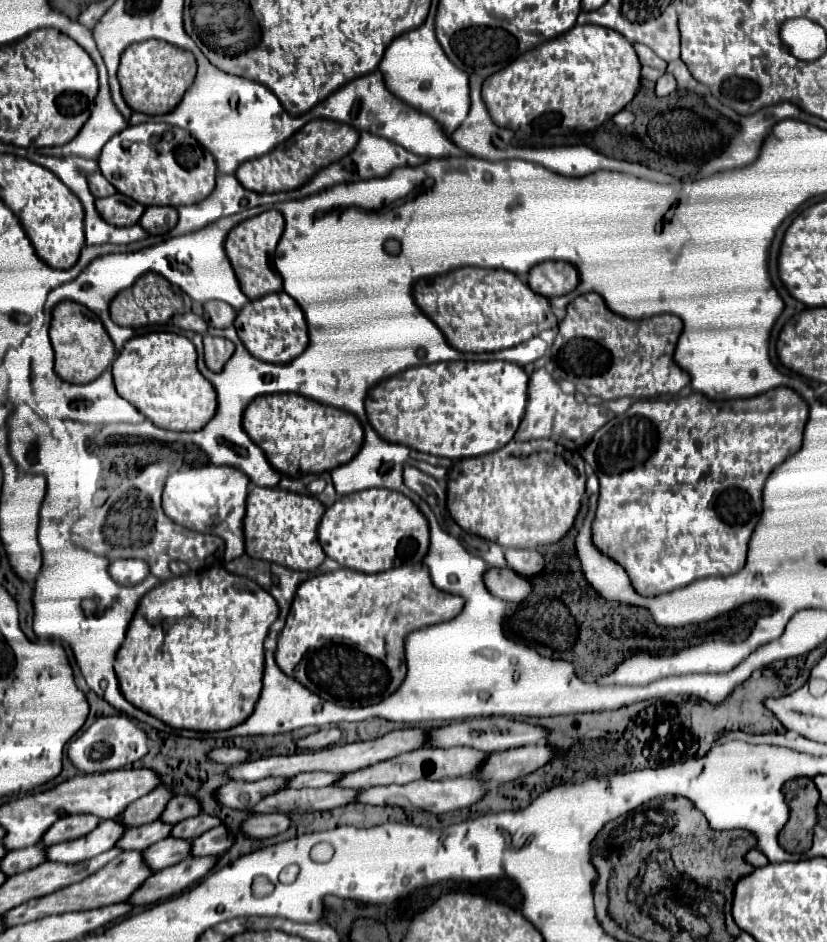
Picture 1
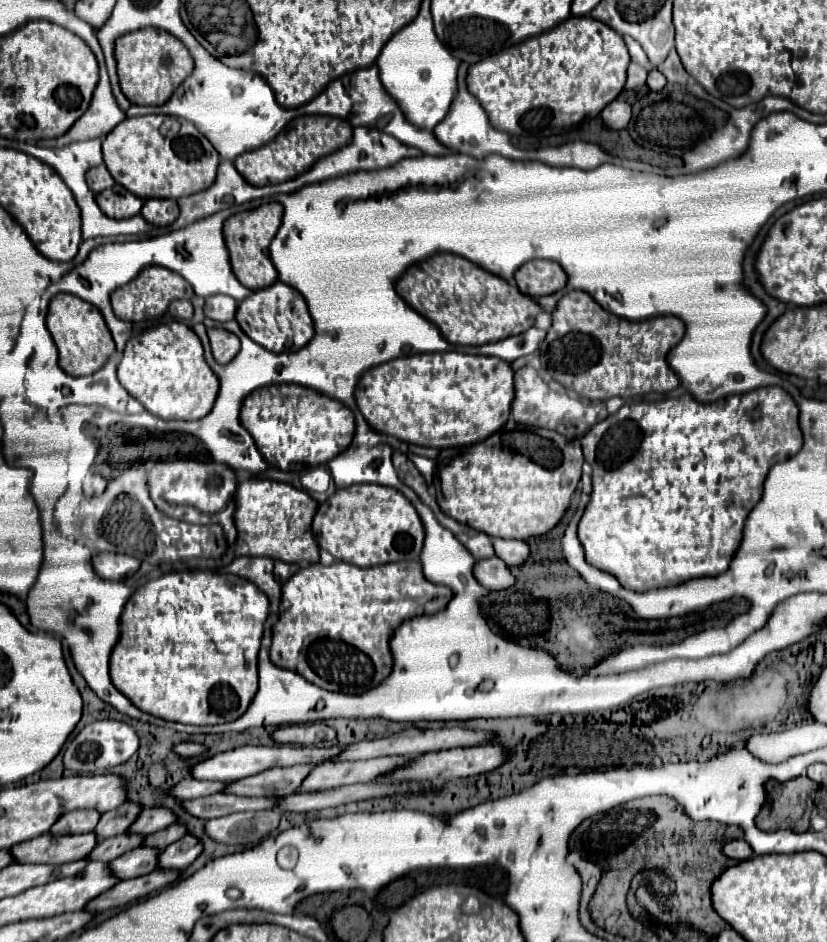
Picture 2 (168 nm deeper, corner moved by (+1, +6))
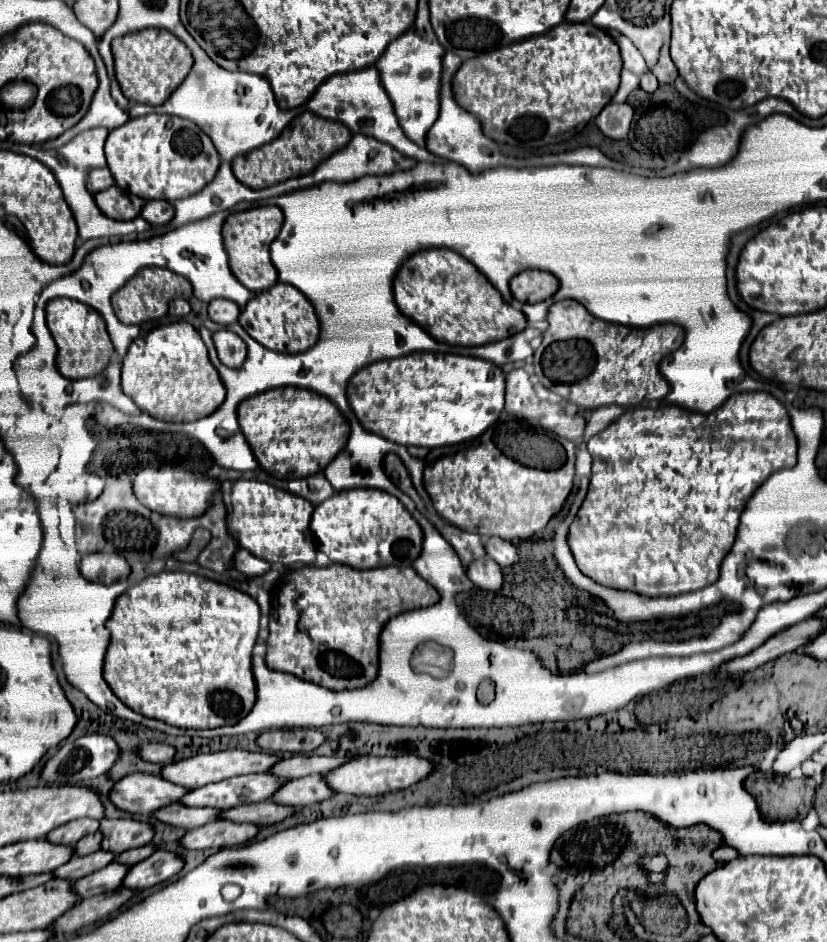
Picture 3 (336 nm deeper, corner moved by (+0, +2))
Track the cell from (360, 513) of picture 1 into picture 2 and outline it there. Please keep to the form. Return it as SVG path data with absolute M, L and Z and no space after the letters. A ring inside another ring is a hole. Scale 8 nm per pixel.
M361 483L335 491L313 517L313 537L337 561L371 567L391 561L419 559L425 529L415 507L393 487Z

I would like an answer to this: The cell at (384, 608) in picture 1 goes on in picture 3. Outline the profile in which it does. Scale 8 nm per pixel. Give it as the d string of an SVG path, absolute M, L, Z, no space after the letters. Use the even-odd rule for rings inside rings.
M334 563L334 565L328 565L328 567L316 567L316 565L306 565L302 567L304 571L300 569L292 569L288 573L284 573L280 577L280 589L276 589L276 605L274 605L274 615L270 619L270 637L268 637L268 653L266 653L266 665L274 671L284 671L284 673L292 673L304 681L310 681L310 683L316 683L320 687L326 687L330 691L342 691L342 689L358 689L358 687L366 687L370 685L376 677L378 677L378 651L380 651L380 633L384 629L384 625L404 613L404 611L412 611L412 609L420 609L420 607L430 607L434 603L440 601L440 593L430 585L426 583L422 577L418 577L418 573L412 569L412 567L396 567L396 565L390 565L390 567L376 567L376 569L354 569L354 567L348 567L348 565L340 565L340 563Z

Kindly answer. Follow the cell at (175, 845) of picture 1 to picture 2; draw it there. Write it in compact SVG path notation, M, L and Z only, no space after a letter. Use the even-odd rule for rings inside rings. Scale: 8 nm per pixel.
M137 847L109 863L111 875L115 875L117 879L133 879L145 873L151 873L157 867L157 855L159 855L159 849Z

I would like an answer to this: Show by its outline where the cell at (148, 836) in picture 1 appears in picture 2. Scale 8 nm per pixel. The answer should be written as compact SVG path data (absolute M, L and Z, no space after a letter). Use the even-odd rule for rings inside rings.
M121 833L117 837L109 837L101 843L95 845L95 849L87 855L89 861L103 861L103 863L109 863L113 861L115 857L139 847L143 841L141 835L127 835L127 833Z

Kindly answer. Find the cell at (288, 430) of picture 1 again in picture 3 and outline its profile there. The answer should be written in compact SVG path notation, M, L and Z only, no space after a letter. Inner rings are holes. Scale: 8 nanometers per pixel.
M278 387L244 399L238 407L238 423L260 467L276 479L298 479L322 471L346 445L350 425L328 401L300 387Z

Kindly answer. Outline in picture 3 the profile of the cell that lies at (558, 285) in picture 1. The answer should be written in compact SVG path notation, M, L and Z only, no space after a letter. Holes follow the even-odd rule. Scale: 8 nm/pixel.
M526 269L510 281L510 289L520 303L538 303L558 291L558 279L540 269Z

